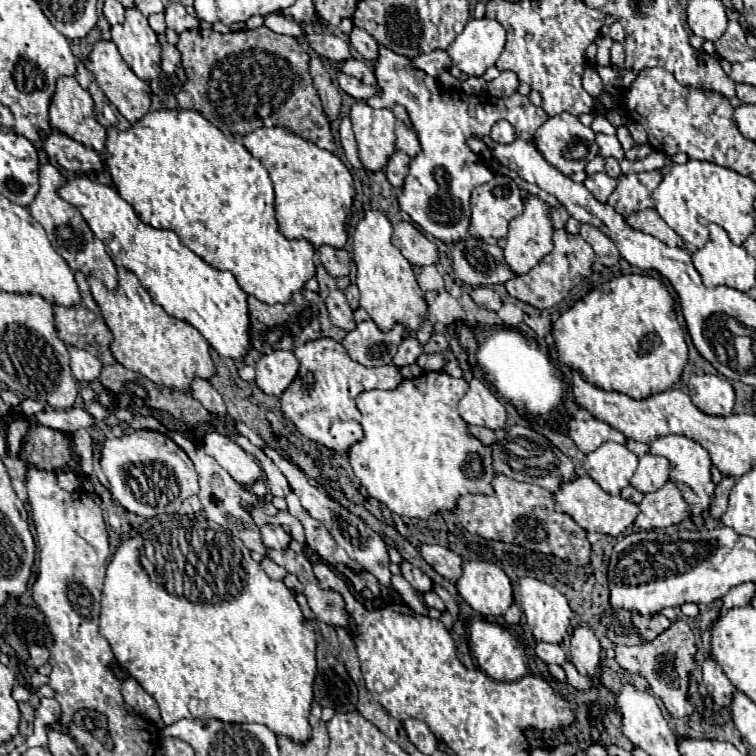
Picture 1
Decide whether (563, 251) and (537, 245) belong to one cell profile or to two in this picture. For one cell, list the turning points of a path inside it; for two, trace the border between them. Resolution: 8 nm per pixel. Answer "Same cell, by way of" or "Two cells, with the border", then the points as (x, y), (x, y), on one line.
Two cells, with the border (515, 276), (526, 275), (526, 273), (529, 273), (538, 265), (542, 257), (550, 253), (553, 249), (552, 237), (555, 230)

